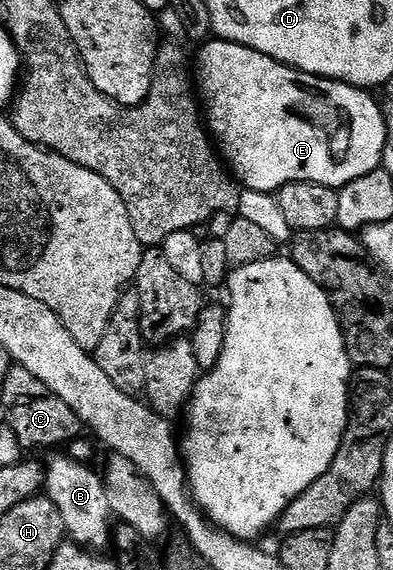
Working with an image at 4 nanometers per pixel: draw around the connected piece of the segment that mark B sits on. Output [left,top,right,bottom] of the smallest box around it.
[44,454,112,550]

